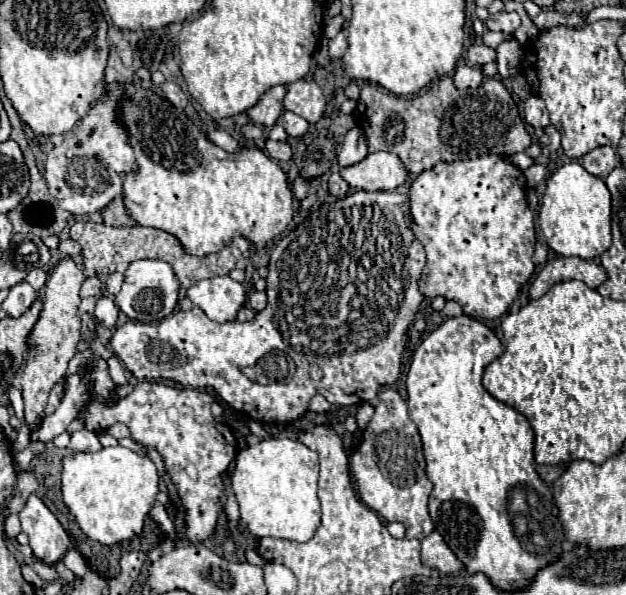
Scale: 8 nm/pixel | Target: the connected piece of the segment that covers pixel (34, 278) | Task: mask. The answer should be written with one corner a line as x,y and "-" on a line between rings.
41,268
31,270
31,272
27,274
27,278
25,278
25,282
29,282
35,290
41,290
43,284
45,284
45,280
47,280
47,274
45,274

